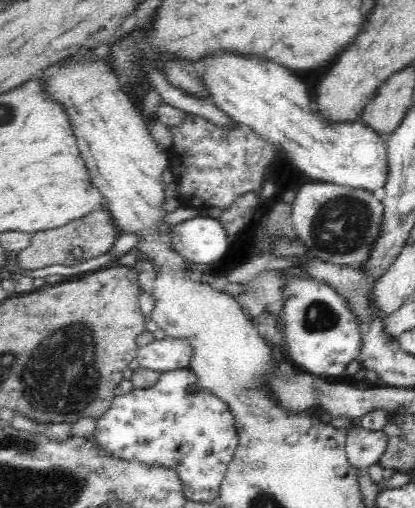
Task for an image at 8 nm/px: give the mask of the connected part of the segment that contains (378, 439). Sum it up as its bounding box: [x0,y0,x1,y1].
[346,425,387,469]

